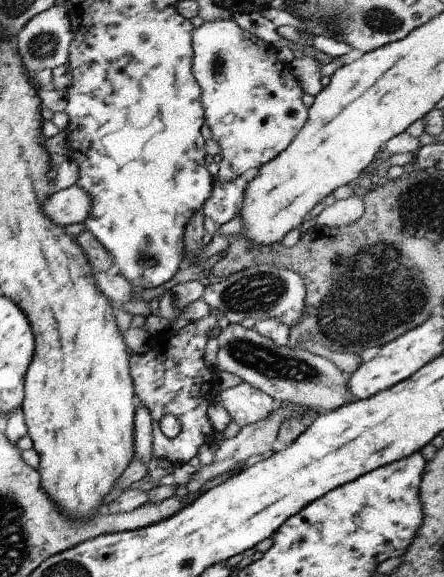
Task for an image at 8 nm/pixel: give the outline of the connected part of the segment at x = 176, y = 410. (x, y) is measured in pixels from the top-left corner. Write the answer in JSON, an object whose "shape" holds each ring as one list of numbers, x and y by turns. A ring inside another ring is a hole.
{"shape":[[214,315,203,316,176,332,168,333,165,346,128,357,135,404,143,404,151,416,152,457,167,460,173,466,197,455,199,446,209,443,214,435,207,416,207,404,217,402,218,396,215,396,209,380,205,382,207,370,203,362,203,346,209,337,208,331,215,327,217,318],[165,414,173,414,180,422,181,430,173,438,163,436,159,430,159,419]]}

